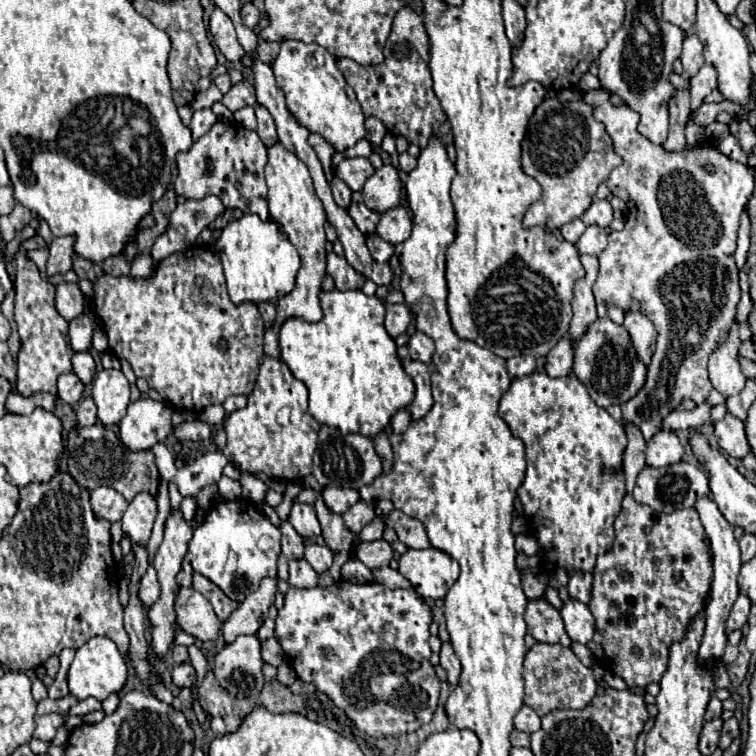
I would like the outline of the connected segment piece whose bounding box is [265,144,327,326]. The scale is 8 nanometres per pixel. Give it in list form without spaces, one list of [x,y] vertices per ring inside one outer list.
[[[281,144],[267,148],[269,162],[265,166],[265,178],[269,186],[269,214],[273,220],[281,222],[283,232],[287,234],[289,242],[297,248],[301,256],[301,268],[297,272],[295,288],[277,300],[277,318],[275,324],[281,326],[289,318],[303,318],[305,322],[321,320],[323,312],[319,306],[321,282],[325,278],[325,210],[321,200],[315,196],[313,182],[309,176],[307,166]]]

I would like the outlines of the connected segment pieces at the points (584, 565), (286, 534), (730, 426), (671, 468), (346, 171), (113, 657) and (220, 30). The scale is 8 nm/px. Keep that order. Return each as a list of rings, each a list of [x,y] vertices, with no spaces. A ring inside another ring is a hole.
[[[541,370],[511,382],[509,390],[499,400],[499,416],[507,422],[513,436],[523,440],[527,450],[525,480],[517,490],[517,496],[527,514],[531,536],[535,536],[543,550],[541,556],[553,560],[553,564],[567,570],[567,574],[593,572],[597,556],[609,552],[613,544],[613,520],[619,514],[625,496],[625,478],[623,472],[617,472],[627,446],[623,426],[591,400],[585,386],[573,374],[551,378]],[[611,470],[617,472],[617,476],[609,476]]]
[[[289,522],[281,524],[281,534],[283,534],[281,546],[283,546],[283,554],[287,556],[287,560],[303,558],[304,540],[295,532],[295,528]]]
[[[727,414],[721,422],[715,424],[715,438],[721,450],[733,458],[743,458],[751,452],[749,442],[745,438],[745,424],[731,414]]]
[[[689,462],[669,464],[665,468],[645,466],[639,472],[637,484],[635,484],[635,490],[633,490],[633,496],[635,496],[637,502],[649,504],[657,512],[661,512],[661,510],[673,512],[673,510],[681,510],[681,508],[691,508],[697,498],[703,498],[707,494],[709,494],[707,474],[701,472],[695,464],[689,464]]]
[[[345,158],[335,174],[351,188],[351,190],[361,190],[365,180],[375,172],[371,162],[367,158]]]
[[[95,636],[75,652],[75,658],[69,668],[69,690],[79,700],[85,700],[91,696],[101,702],[111,692],[119,692],[125,686],[125,682],[127,682],[125,660],[119,654],[117,644],[113,644],[113,640],[109,640],[107,636]]]
[[[217,7],[211,14],[209,30],[213,34],[217,48],[229,62],[239,62],[245,56],[245,50],[241,48],[241,44],[237,44],[237,36],[235,36],[235,28],[231,19]]]

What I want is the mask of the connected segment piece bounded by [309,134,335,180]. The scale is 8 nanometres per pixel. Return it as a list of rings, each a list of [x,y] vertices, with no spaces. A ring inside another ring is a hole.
[[[311,134],[311,136],[309,136],[309,144],[311,144],[313,150],[317,152],[321,164],[325,166],[325,174],[327,174],[327,178],[331,180],[331,176],[333,176],[333,170],[331,170],[331,156],[335,154],[335,150],[333,150],[331,144],[327,144],[319,134]]]

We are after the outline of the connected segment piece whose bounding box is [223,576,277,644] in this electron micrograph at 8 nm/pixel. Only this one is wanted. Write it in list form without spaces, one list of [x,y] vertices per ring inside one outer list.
[[[267,576],[261,580],[261,586],[257,592],[249,594],[239,608],[229,616],[229,620],[223,624],[223,638],[227,644],[231,644],[239,634],[255,634],[263,620],[267,618],[269,606],[273,604],[277,594],[277,576]]]

